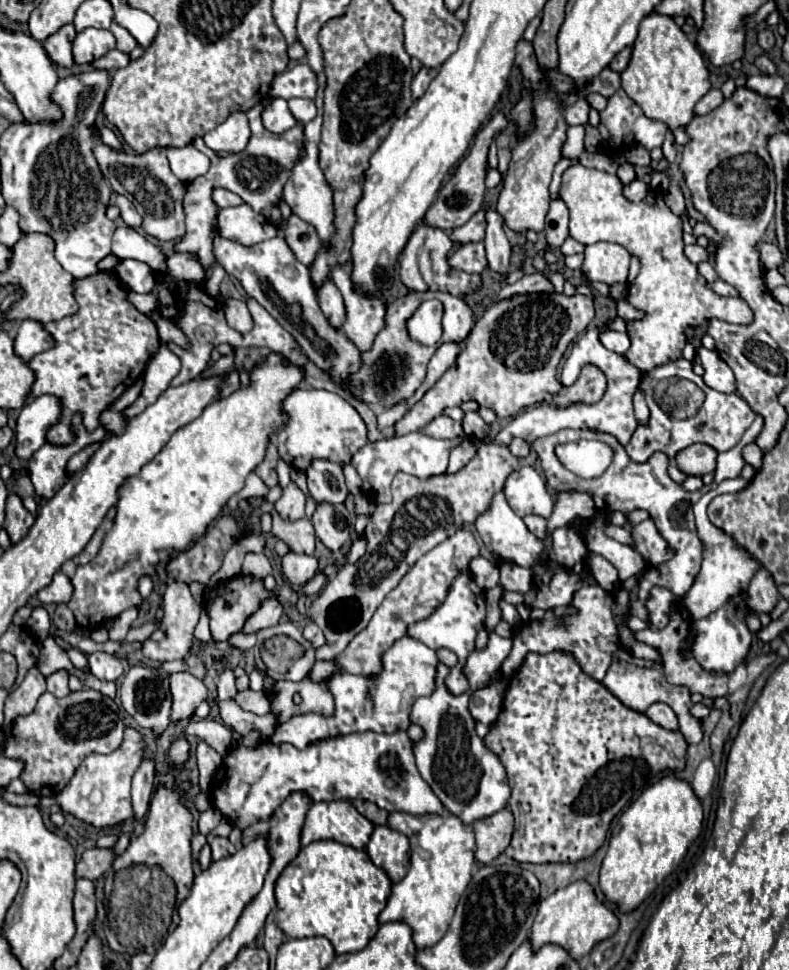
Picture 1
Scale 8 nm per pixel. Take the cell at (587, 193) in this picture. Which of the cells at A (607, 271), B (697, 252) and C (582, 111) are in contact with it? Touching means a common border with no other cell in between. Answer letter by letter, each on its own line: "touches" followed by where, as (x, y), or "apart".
A: touches (614, 243)
B: touches (687, 257)
C: apart

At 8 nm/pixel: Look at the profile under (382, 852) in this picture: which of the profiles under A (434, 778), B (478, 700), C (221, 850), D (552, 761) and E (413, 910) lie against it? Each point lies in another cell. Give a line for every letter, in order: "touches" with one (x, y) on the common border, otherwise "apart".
A: apart
B: apart
C: apart
D: apart
E: touches (408, 841)

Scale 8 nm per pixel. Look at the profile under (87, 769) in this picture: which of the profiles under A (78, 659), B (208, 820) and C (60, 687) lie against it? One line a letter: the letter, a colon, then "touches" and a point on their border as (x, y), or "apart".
A: apart
B: apart
C: apart

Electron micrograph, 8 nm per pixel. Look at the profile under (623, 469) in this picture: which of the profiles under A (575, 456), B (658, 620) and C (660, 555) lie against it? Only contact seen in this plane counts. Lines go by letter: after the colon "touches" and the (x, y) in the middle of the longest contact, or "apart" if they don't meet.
A: touches (586, 439)
B: touches (649, 593)
C: touches (666, 541)

